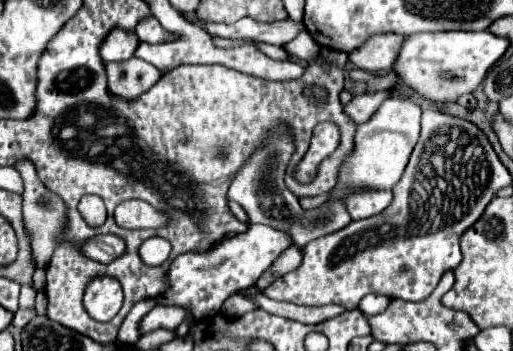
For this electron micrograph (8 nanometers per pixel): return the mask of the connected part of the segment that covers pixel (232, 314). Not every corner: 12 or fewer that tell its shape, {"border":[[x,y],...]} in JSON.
{"border":[[232,294],[226,300],[226,316],[238,318],[258,310],[252,298]]}

